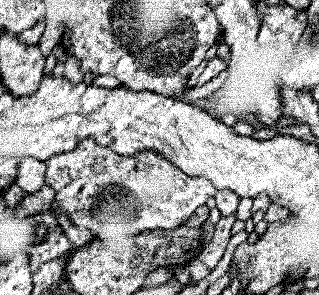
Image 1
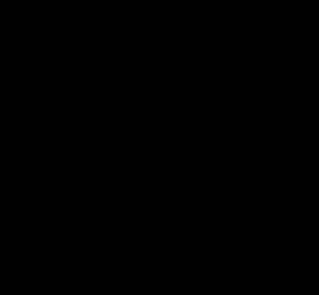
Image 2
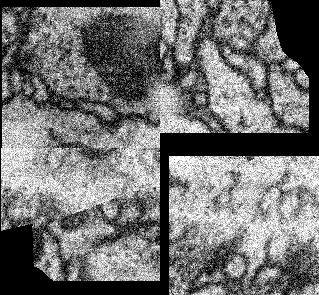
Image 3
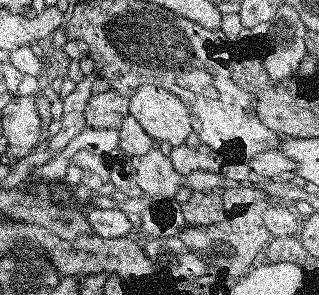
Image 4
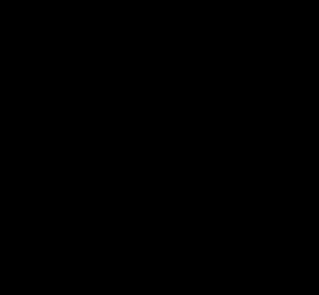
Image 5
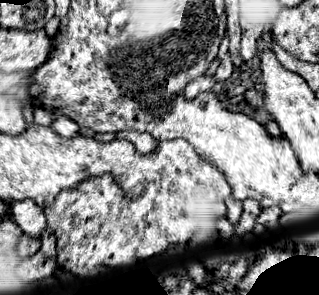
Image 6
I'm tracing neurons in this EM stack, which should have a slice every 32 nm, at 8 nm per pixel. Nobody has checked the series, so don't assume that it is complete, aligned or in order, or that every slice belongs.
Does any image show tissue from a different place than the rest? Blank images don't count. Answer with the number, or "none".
4

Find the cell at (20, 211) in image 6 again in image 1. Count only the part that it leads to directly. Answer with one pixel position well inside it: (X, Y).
(31, 171)

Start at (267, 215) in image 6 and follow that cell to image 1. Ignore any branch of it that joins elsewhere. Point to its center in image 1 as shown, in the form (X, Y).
(262, 203)

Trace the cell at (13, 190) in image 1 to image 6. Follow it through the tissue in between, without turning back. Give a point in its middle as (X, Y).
(26, 246)

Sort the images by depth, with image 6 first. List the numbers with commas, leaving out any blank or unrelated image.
6, 3, 1

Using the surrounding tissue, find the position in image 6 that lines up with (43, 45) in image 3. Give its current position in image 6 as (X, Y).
(65, 73)

